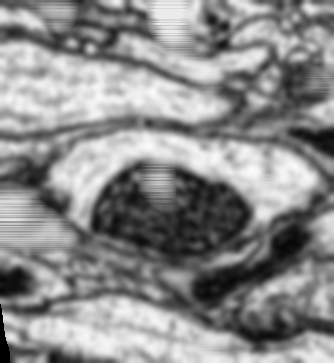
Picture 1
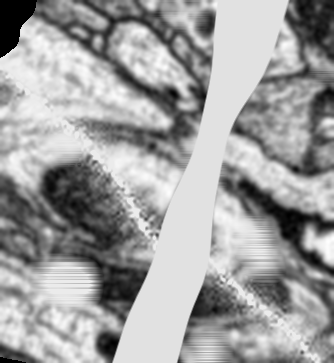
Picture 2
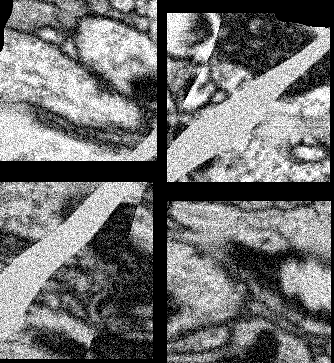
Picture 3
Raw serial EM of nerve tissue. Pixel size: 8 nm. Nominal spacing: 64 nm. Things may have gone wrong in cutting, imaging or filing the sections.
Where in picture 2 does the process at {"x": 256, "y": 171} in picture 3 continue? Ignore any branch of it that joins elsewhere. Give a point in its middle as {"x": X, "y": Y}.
{"x": 278, "y": 111}

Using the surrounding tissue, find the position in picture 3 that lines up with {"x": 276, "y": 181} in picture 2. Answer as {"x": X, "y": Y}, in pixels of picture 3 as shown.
{"x": 268, "y": 226}

